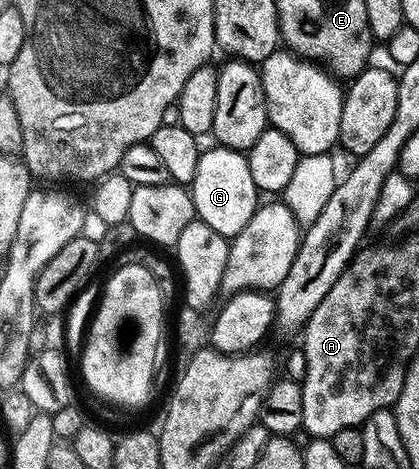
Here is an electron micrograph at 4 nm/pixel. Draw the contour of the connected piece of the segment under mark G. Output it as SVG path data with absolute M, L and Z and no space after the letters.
M218 145L212 148L212 151L204 150L200 154L197 177L193 177L189 184L191 199L201 222L209 225L209 229L217 229L217 233L233 237L249 225L253 213L261 206L261 192L257 185L253 185L253 173L249 173L244 152Z

